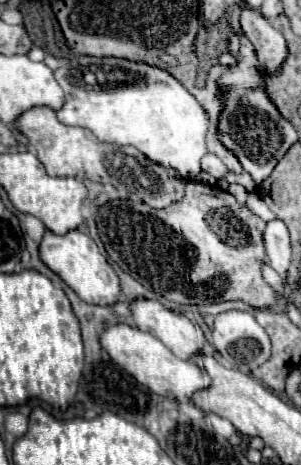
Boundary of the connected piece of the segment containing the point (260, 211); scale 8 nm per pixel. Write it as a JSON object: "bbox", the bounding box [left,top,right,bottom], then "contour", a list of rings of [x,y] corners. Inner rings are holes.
{"bbox":[247,195,277,223],"contour":[[[249,195],[247,205],[249,205],[249,209],[251,209],[257,217],[261,217],[265,223],[269,223],[269,219],[277,219],[277,217],[273,215],[273,211],[271,211],[271,209],[263,203],[263,199],[257,197],[257,195]]]}

